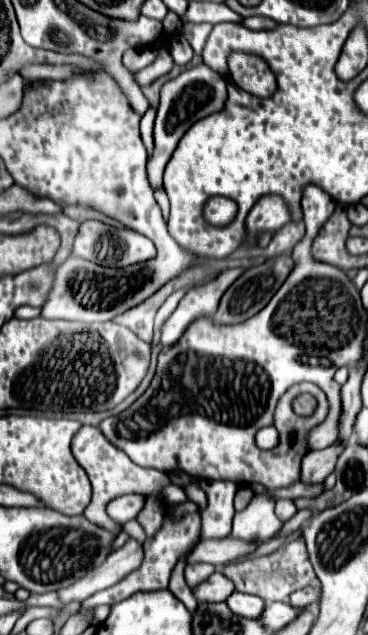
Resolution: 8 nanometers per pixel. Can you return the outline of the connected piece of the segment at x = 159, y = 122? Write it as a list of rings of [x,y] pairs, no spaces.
[[[200,64],[196,68],[188,68],[180,76],[172,78],[170,82],[166,82],[162,86],[160,106],[158,106],[156,124],[154,124],[154,154],[148,160],[148,180],[150,180],[152,188],[162,186],[162,172],[164,172],[172,152],[176,150],[176,144],[184,136],[184,132],[194,122],[198,122],[214,112],[220,112],[224,108],[226,96],[228,96],[226,94],[226,80],[220,74],[216,74],[214,70],[210,70],[206,64]]]

